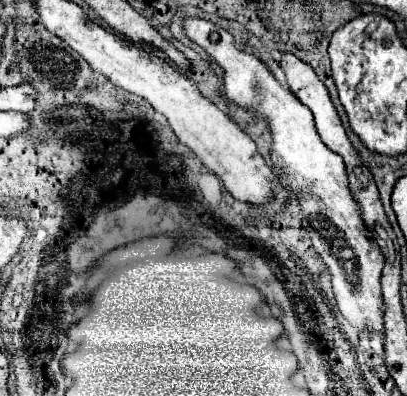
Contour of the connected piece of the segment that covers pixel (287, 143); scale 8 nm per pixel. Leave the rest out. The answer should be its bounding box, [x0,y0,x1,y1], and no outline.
[184,18,384,338]

